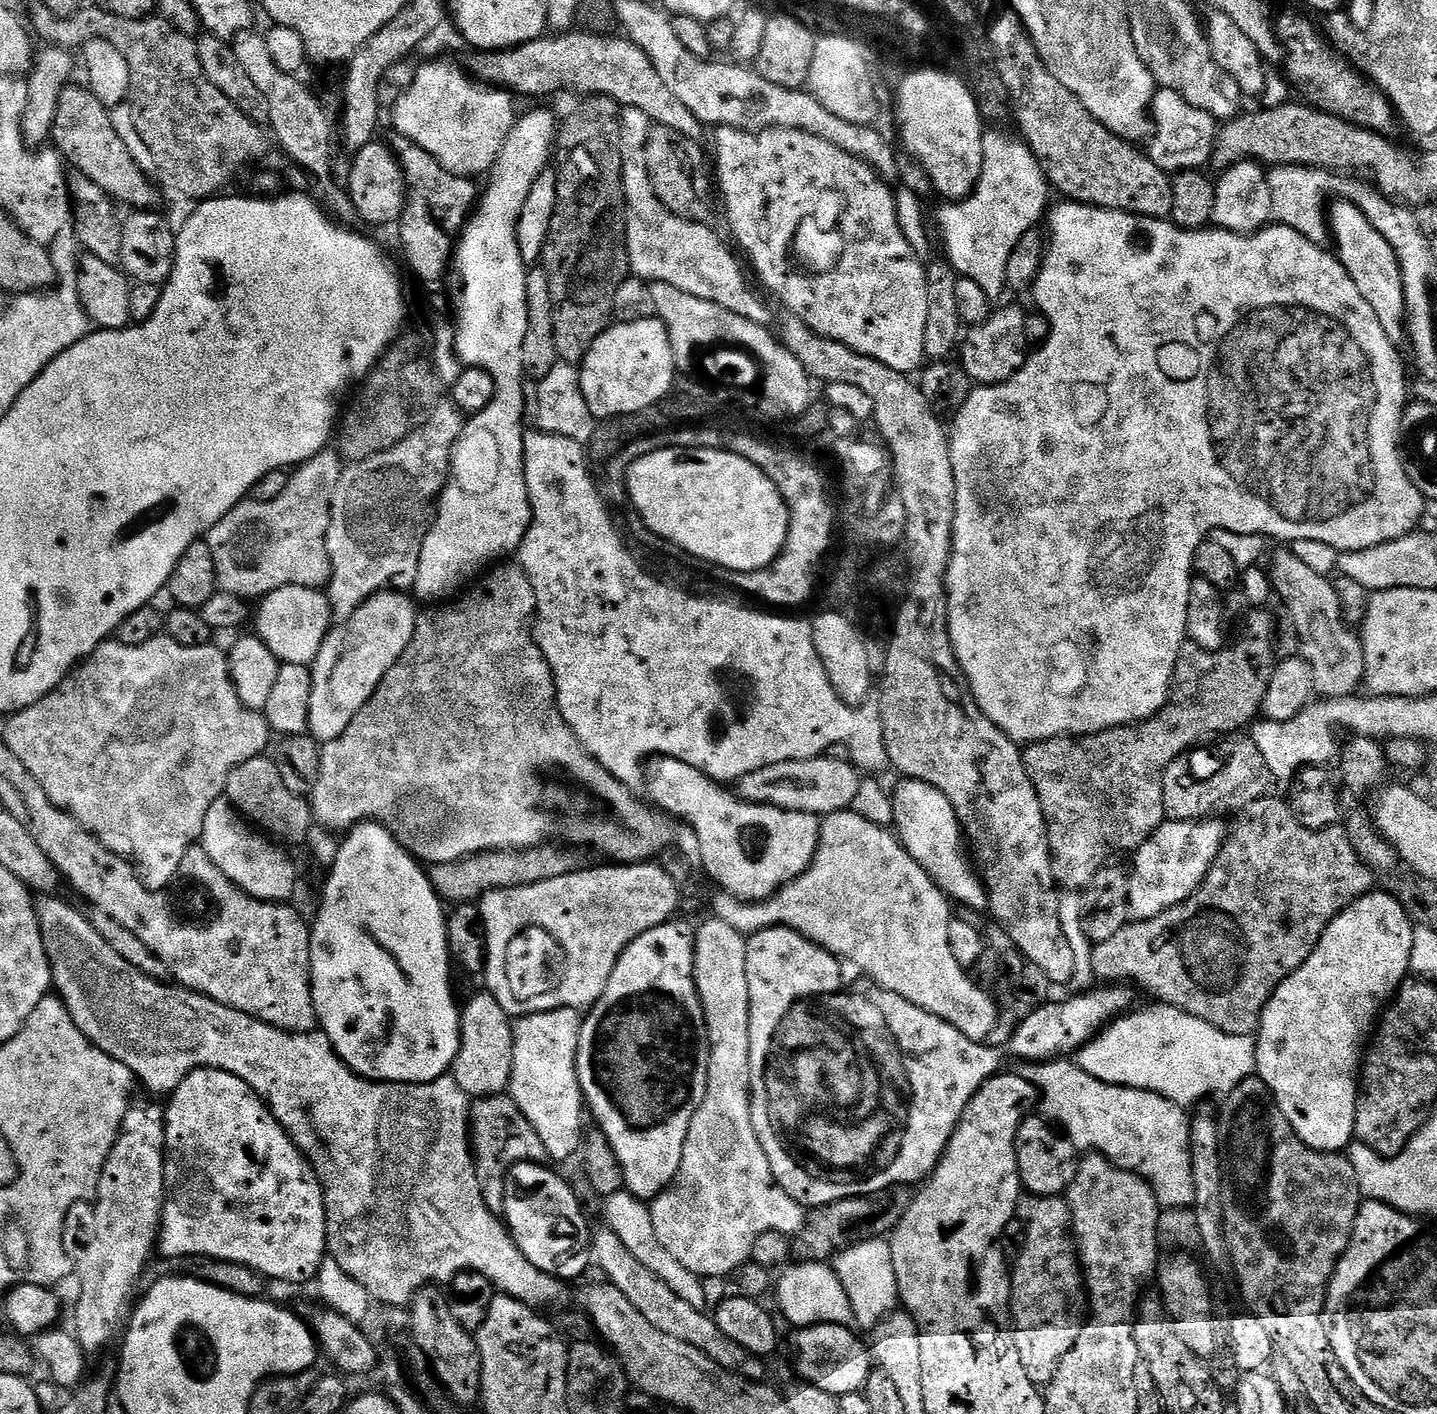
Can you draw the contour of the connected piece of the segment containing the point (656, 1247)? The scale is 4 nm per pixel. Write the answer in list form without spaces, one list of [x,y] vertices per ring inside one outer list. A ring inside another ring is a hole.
[[[621,1190],[605,1199],[604,1216],[605,1223],[612,1232],[616,1233],[619,1240],[634,1255],[636,1261],[650,1270],[660,1281],[665,1282],[667,1288],[674,1291],[674,1294],[684,1302],[688,1302],[694,1309],[705,1311],[706,1292],[705,1284],[698,1276],[685,1269],[684,1266],[672,1254],[667,1252],[661,1243],[658,1242],[654,1232],[654,1224],[651,1209],[641,1200],[637,1200],[631,1192]]]

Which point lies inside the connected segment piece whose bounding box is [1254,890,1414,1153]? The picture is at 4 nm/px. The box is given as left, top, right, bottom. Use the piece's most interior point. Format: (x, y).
(1309, 1045)

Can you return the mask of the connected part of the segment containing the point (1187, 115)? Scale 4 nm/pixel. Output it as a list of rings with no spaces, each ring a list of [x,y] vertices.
[[[1161,87],[1150,109],[1153,129],[1146,144],[1146,154],[1166,173],[1191,172],[1203,169],[1211,161],[1215,148],[1218,120],[1206,110],[1192,106],[1180,93]]]

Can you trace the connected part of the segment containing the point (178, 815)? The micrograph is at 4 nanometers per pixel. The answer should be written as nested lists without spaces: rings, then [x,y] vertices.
[[[167,634],[156,636],[150,642],[137,648],[115,642],[105,642],[79,667],[69,672],[50,695],[43,696],[37,704],[32,704],[22,709],[21,712],[7,717],[8,725],[4,728],[2,742],[13,758],[36,779],[56,807],[74,817],[77,823],[92,833],[115,856],[125,858],[136,856],[135,867],[145,877],[154,875],[159,868],[164,868],[168,876],[174,875],[179,868],[181,871],[182,861],[187,857],[189,847],[195,845],[202,834],[206,810],[210,810],[212,803],[225,795],[228,775],[242,762],[261,755],[268,744],[270,729],[267,719],[257,709],[247,708],[240,701],[228,674],[228,658],[225,649],[216,647],[215,643],[182,646],[174,642]]]

